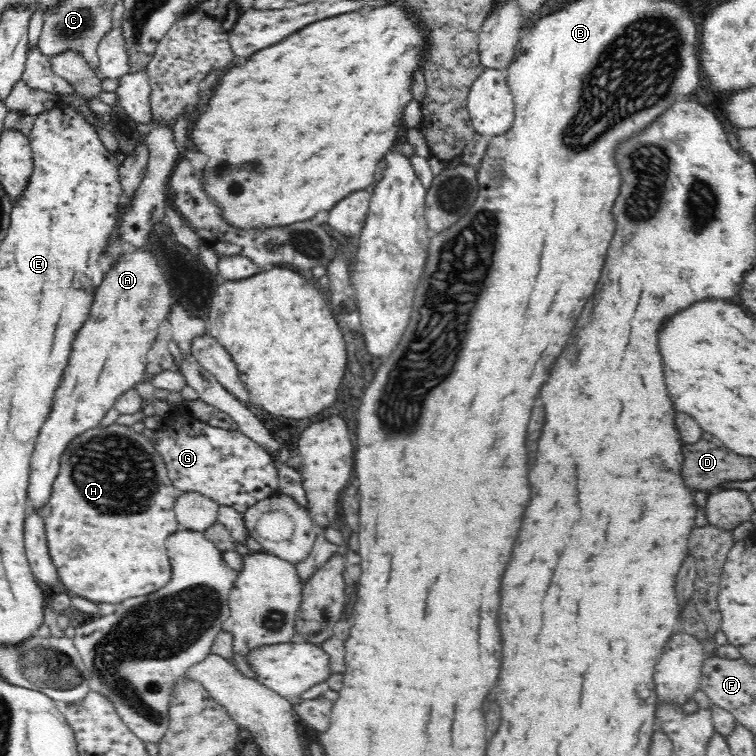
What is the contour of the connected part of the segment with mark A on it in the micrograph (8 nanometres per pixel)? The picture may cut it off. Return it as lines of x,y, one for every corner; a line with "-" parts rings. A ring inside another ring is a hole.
148,251
122,253
115,263
104,267
104,278
96,288
90,314
71,342
68,362
54,391
50,414
40,429
31,456
30,509
40,511
48,500
68,443
75,436
100,426
115,400
145,381
146,354
158,336
162,320
171,312
174,298
154,254

